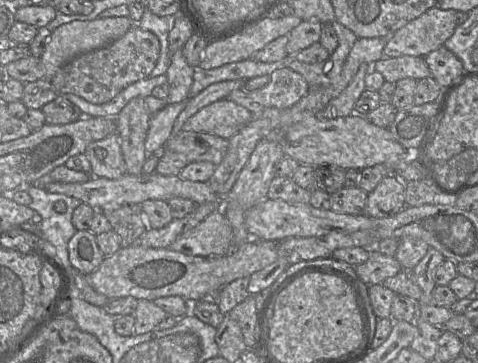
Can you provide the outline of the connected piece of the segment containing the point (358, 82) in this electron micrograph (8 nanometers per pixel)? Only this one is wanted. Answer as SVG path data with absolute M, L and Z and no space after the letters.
M362 64L347 87L320 110L320 116L325 119L336 119L353 114L356 101L365 88L365 77L371 70L368 64Z

